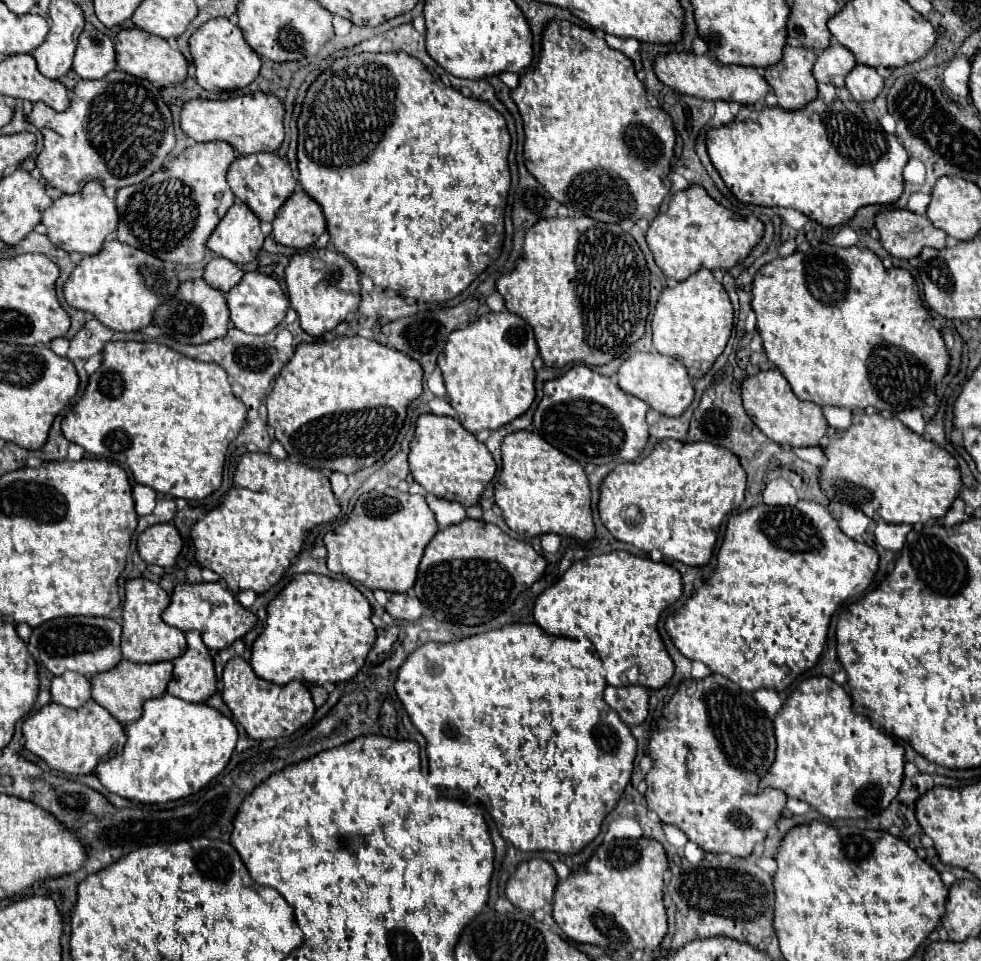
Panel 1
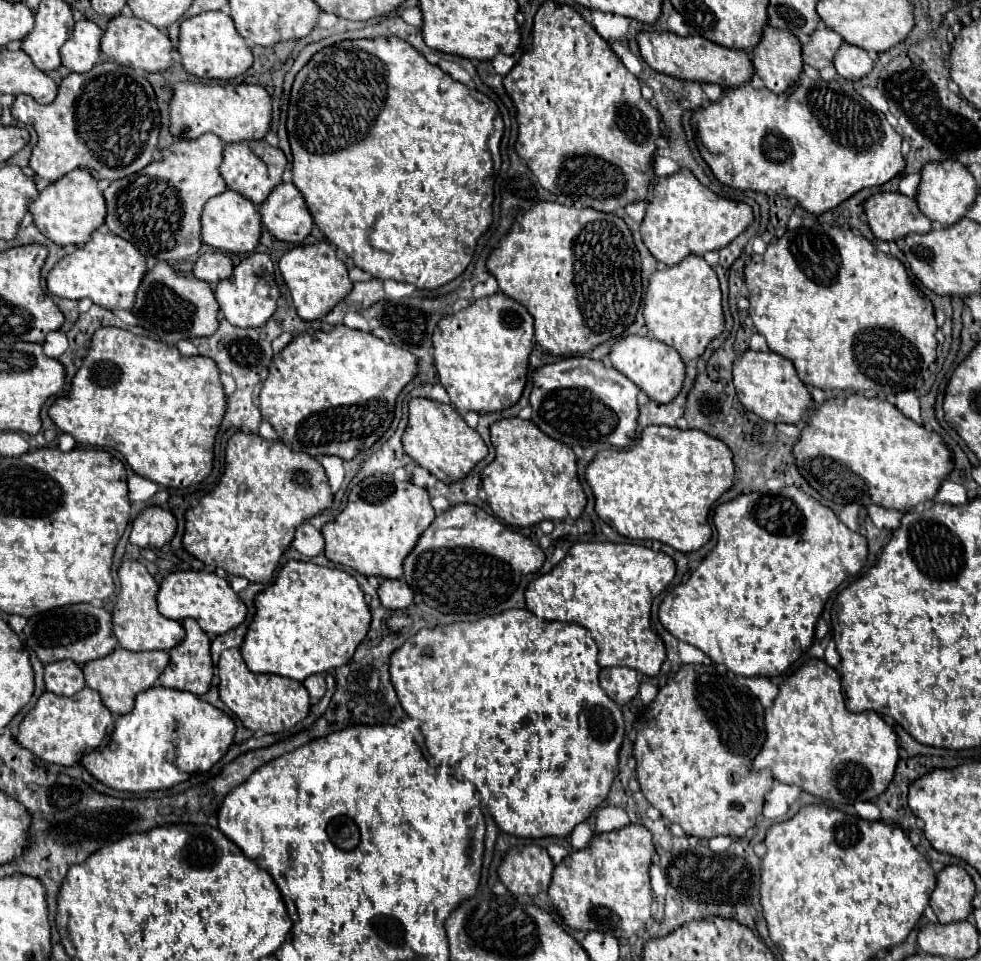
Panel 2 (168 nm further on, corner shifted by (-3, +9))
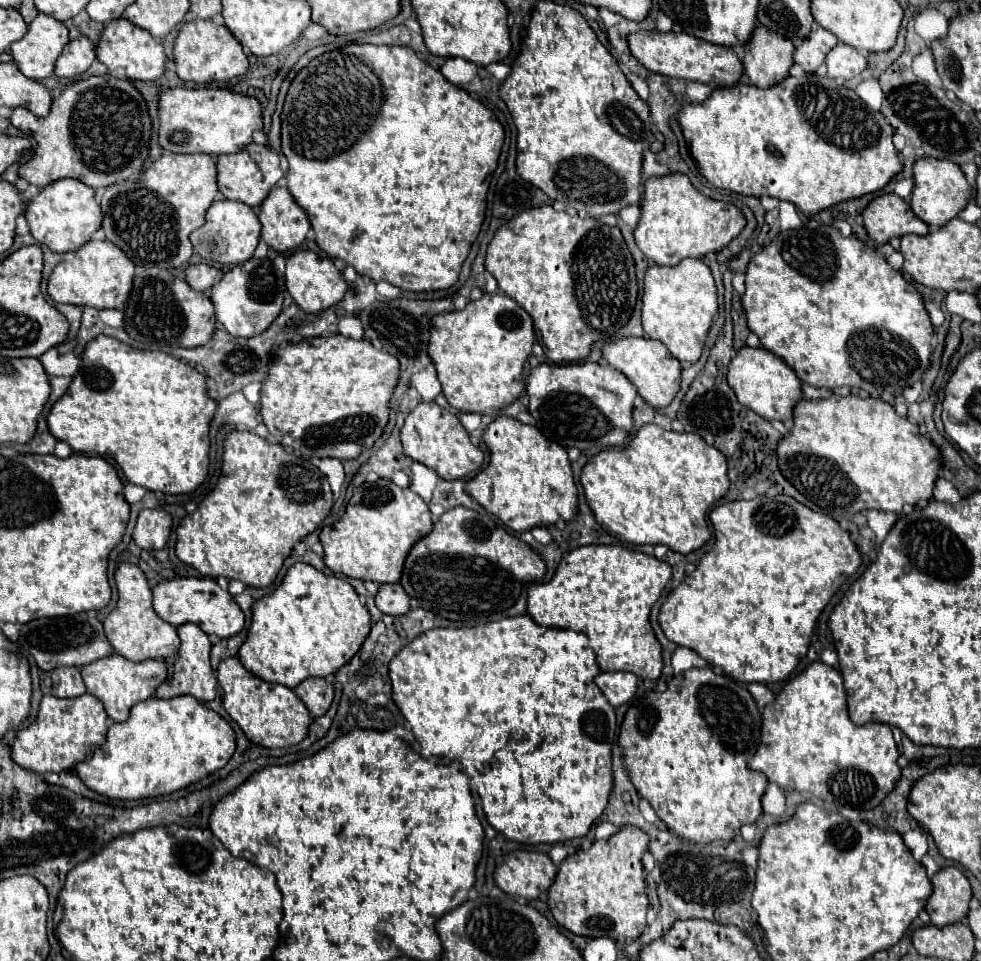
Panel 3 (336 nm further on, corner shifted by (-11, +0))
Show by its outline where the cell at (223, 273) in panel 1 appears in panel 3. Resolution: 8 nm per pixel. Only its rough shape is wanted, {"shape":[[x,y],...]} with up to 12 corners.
{"shape":[[189,265],[187,283],[195,291],[209,291],[223,271],[207,265]]}

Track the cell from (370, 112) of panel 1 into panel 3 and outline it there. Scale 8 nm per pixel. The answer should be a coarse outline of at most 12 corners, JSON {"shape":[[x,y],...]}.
{"shape":[[345,45],[283,107],[317,245],[449,289],[503,125],[411,47]]}

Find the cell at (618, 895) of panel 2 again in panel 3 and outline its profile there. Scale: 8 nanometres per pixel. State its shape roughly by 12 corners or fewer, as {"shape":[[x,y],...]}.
{"shape":[[625,825],[569,855],[549,887],[557,923],[637,939],[649,835]]}

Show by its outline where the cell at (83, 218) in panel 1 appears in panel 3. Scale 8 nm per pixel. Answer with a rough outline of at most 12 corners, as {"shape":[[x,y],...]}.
{"shape":[[59,179],[29,201],[31,235],[55,253],[101,229],[95,191]]}

